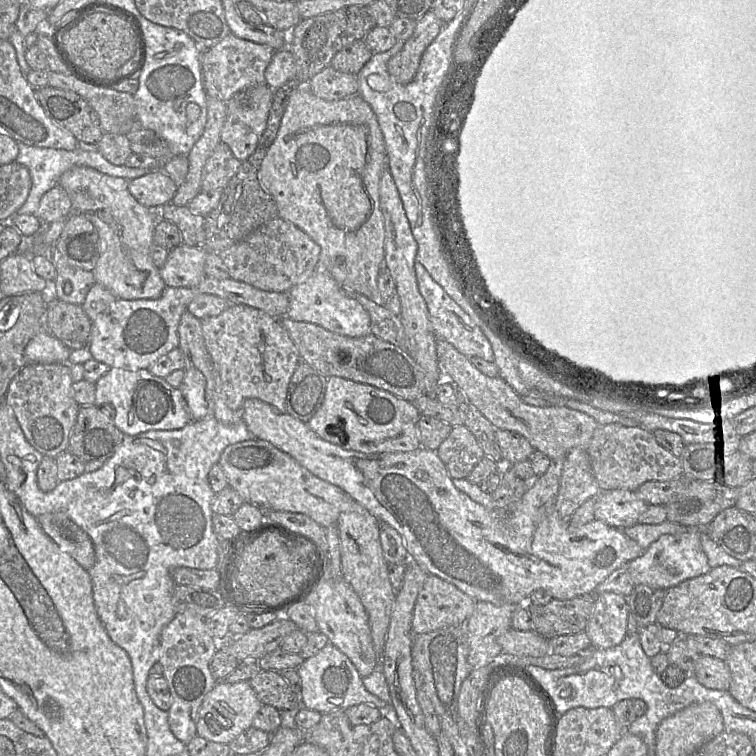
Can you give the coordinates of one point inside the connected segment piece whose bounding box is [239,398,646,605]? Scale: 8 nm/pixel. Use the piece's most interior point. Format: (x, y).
(496, 556)

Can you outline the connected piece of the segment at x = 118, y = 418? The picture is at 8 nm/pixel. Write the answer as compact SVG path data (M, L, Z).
M110 368L95 383L95 387L94 405L100 408L103 405L112 406L112 422L126 436L135 436L151 430L182 429L191 421L185 408L185 402L180 389L172 387L165 379L153 375L148 369L124 370L120 368Z

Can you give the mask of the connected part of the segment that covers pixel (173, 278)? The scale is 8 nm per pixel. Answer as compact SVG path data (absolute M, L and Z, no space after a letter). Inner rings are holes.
M180 244L169 250L166 262L159 268L166 286L195 288L205 277L208 251Z

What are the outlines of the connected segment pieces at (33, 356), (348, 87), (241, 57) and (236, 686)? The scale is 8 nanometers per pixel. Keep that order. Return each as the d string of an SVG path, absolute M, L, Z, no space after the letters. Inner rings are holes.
M46 328L37 333L26 345L24 356L27 363L68 363L71 349Z
M328 66L309 81L309 90L325 100L340 100L359 93L358 77Z
M229 33L209 49L201 49L201 70L204 90L208 97L228 102L236 93L255 85L266 84L265 71L275 50Z
M218 681L206 694L199 708L196 721L197 735L209 741L229 744L252 726L255 715L262 705L249 681Z

